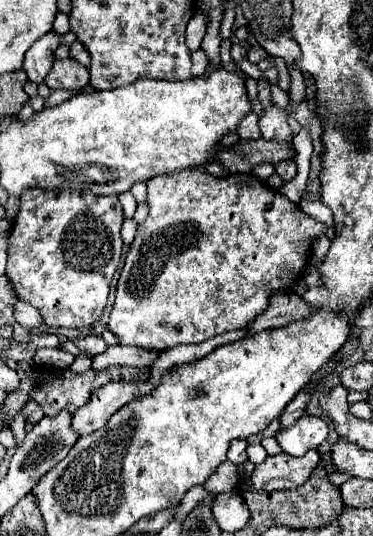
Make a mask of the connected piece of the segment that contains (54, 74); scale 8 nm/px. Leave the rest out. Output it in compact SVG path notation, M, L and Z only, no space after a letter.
M73 59L55 61L51 73L45 77L45 85L49 89L85 91L89 85L89 71Z

